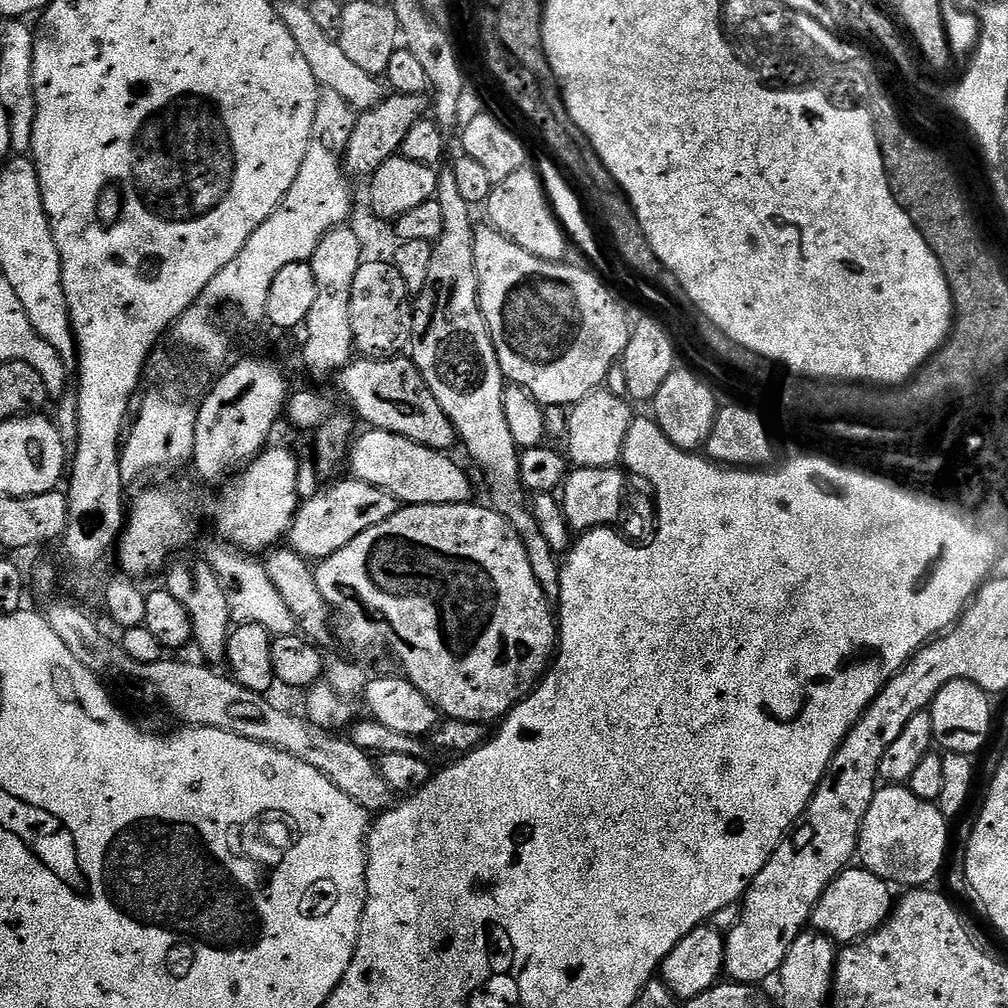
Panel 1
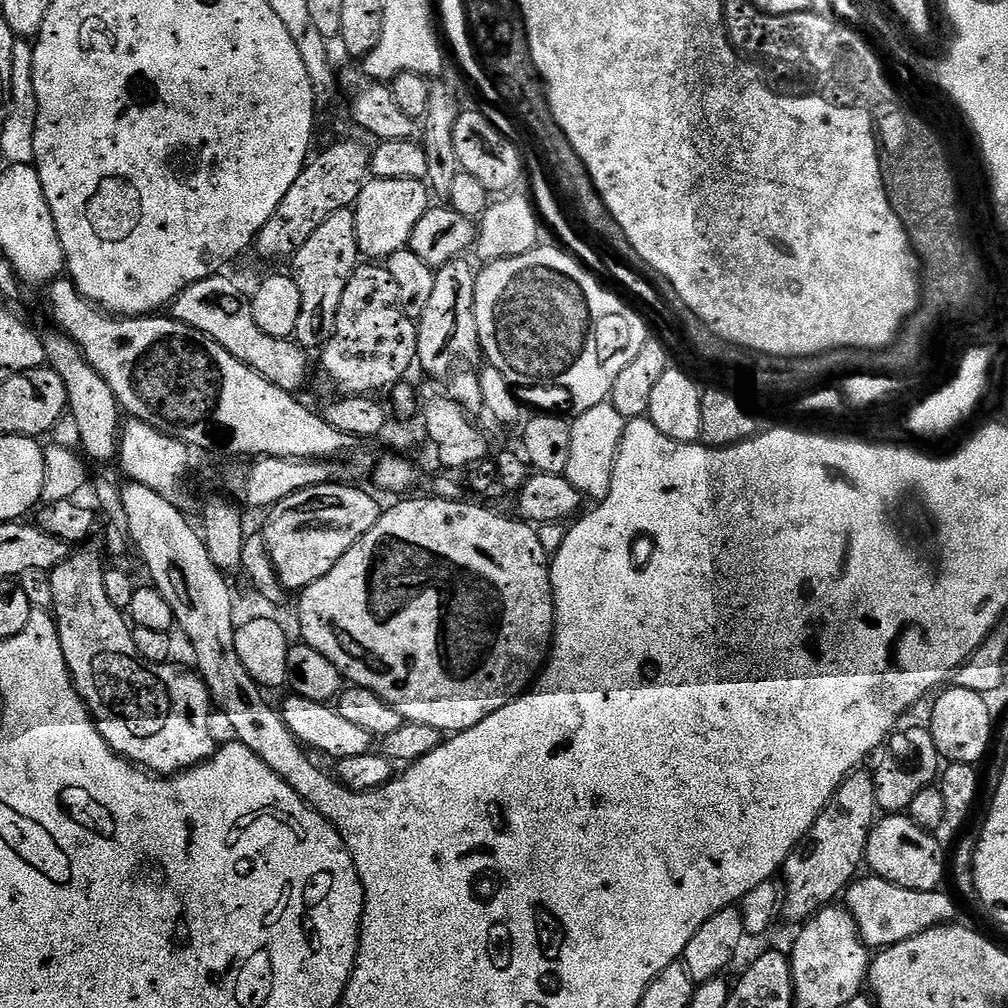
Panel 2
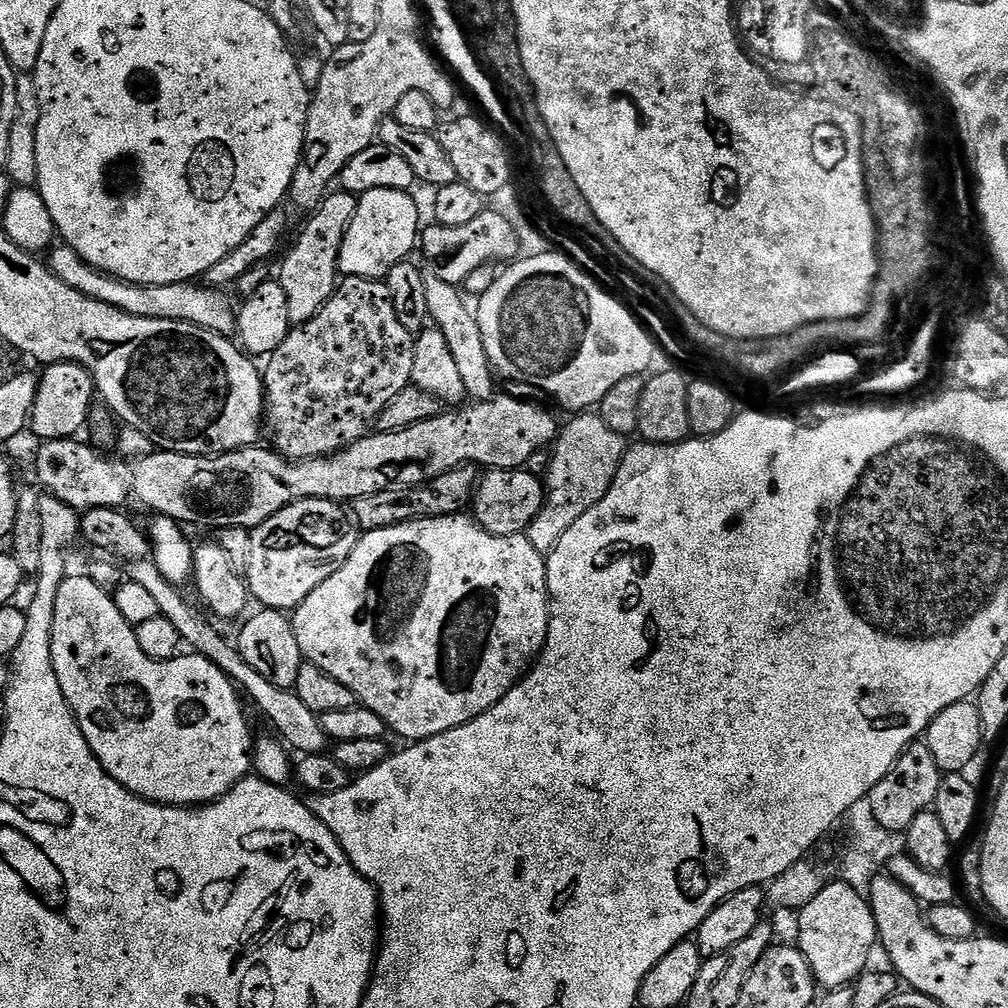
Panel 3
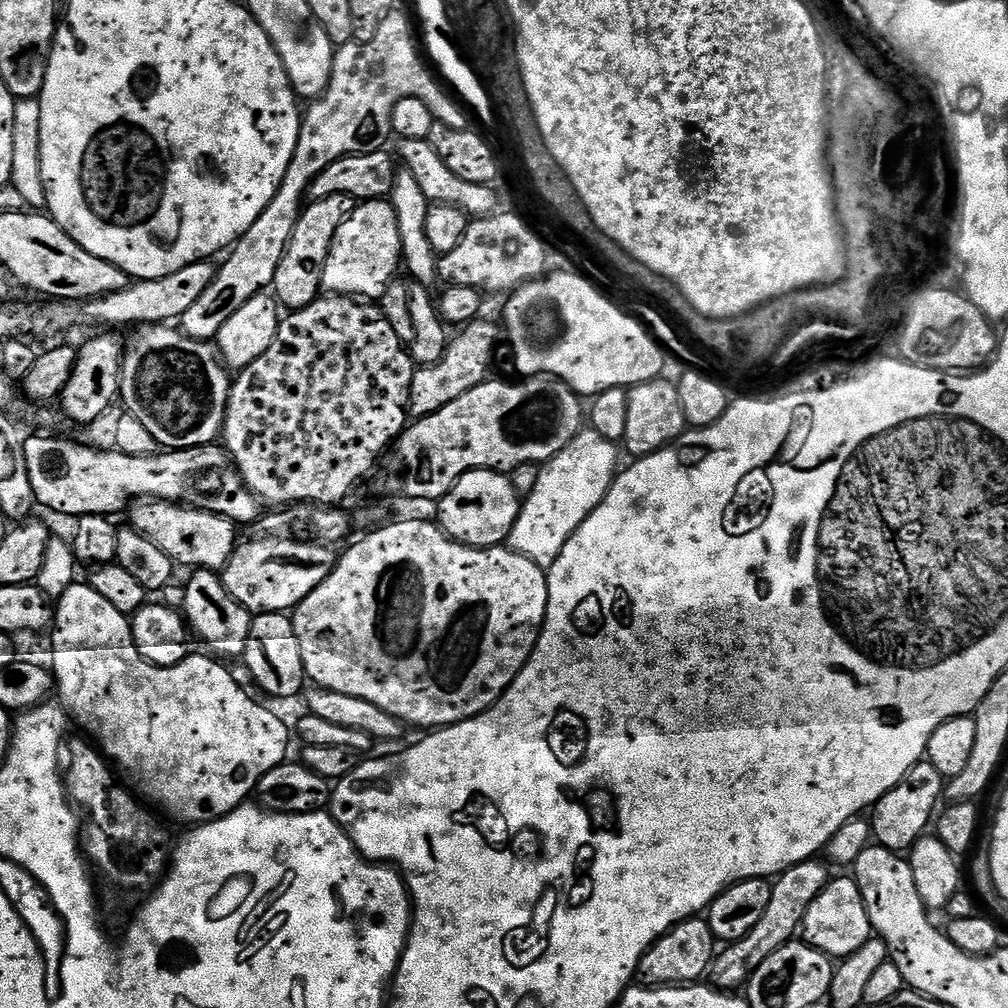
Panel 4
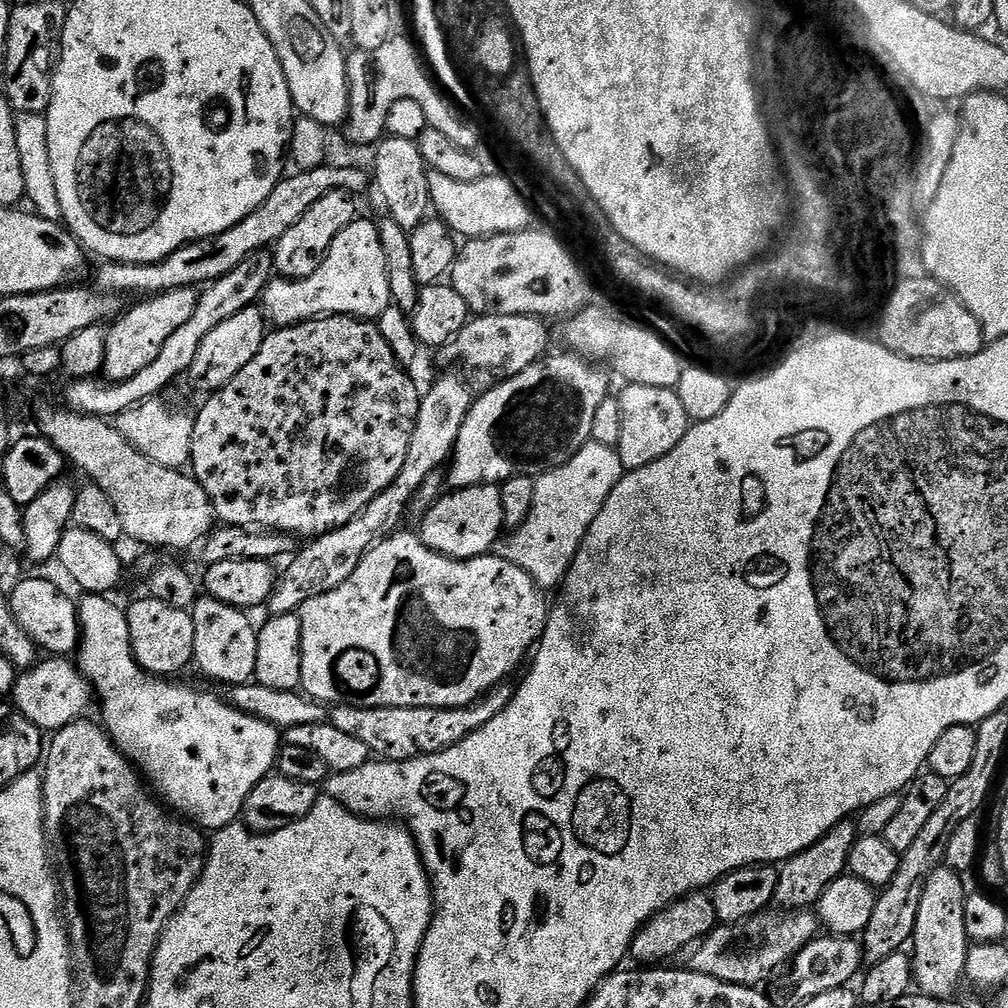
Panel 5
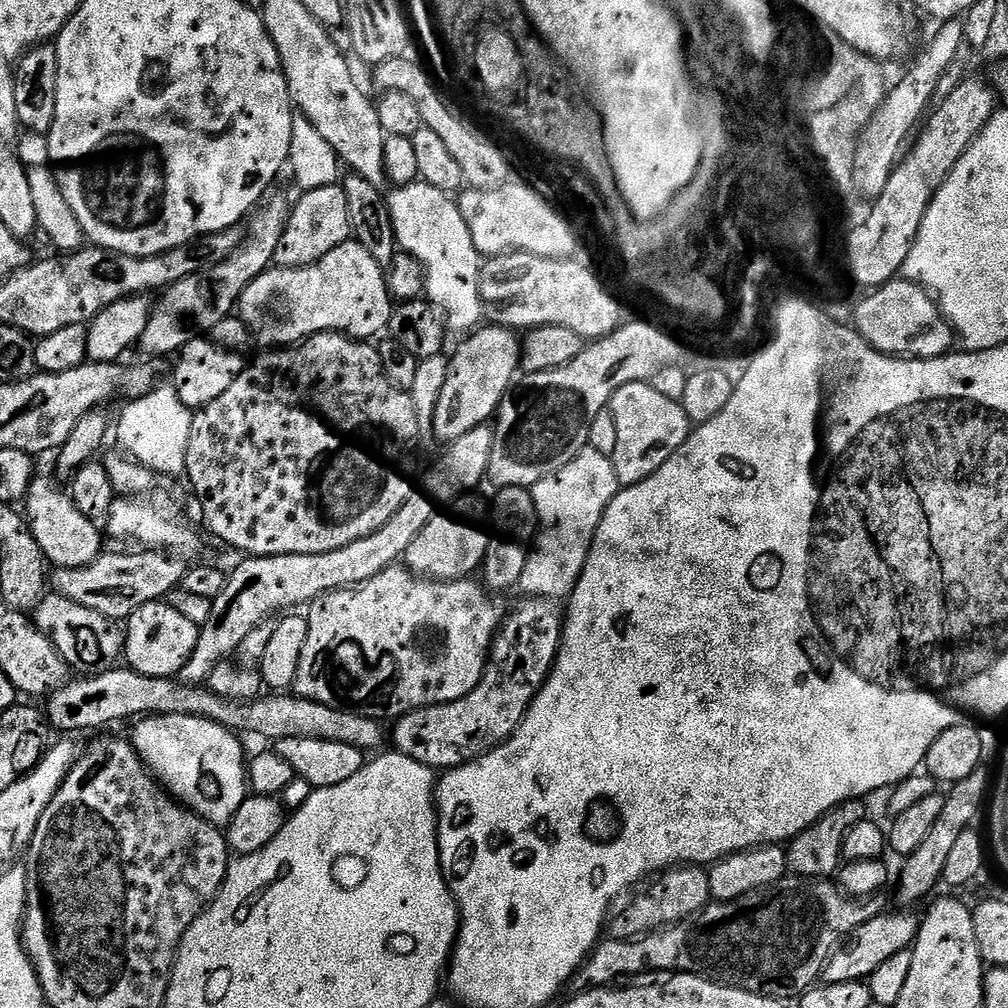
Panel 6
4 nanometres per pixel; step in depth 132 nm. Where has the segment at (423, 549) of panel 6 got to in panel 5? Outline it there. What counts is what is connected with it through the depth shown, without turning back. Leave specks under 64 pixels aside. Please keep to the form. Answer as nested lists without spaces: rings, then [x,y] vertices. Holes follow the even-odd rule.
[[[479,484],[462,488],[440,499],[423,513],[424,521],[418,527],[418,535],[432,552],[441,552],[455,560],[469,560],[486,556],[493,551],[500,531],[505,531],[500,489],[494,484]],[[452,495],[452,496],[448,496]]]

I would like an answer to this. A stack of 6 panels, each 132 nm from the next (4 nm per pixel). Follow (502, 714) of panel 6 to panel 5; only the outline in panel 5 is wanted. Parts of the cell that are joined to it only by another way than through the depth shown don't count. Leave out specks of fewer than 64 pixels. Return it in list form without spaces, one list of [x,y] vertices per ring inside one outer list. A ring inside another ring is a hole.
[[[505,682],[492,689],[487,696],[469,704],[466,708],[407,708],[406,706],[346,706],[337,704],[331,709],[330,722],[343,730],[349,738],[358,738],[367,746],[373,757],[382,760],[413,760],[419,756],[429,756],[446,750],[474,734],[490,718],[502,714],[512,701],[513,685]]]

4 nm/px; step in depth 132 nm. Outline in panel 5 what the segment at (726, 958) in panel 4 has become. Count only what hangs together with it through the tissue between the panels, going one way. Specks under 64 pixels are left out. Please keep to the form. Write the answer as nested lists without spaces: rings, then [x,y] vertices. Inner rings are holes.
[[[851,819],[835,824],[824,837],[814,846],[794,854],[790,859],[779,865],[778,886],[776,887],[775,903],[784,910],[808,910],[819,905],[824,891],[845,875],[848,866],[848,855],[852,843],[858,838],[858,828]]]

